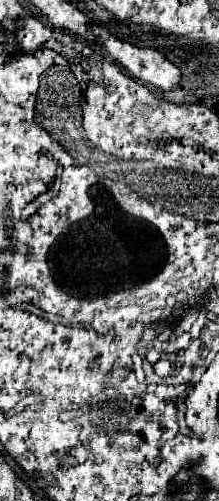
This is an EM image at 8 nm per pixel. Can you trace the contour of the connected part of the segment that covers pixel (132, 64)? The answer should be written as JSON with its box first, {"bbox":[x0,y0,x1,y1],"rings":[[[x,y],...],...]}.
{"bbox":[104,42,182,92],"rings":[[[106,42],[104,48],[128,76],[152,84],[164,92],[174,90],[182,80],[180,68],[154,48],[142,48],[128,42]]]}

